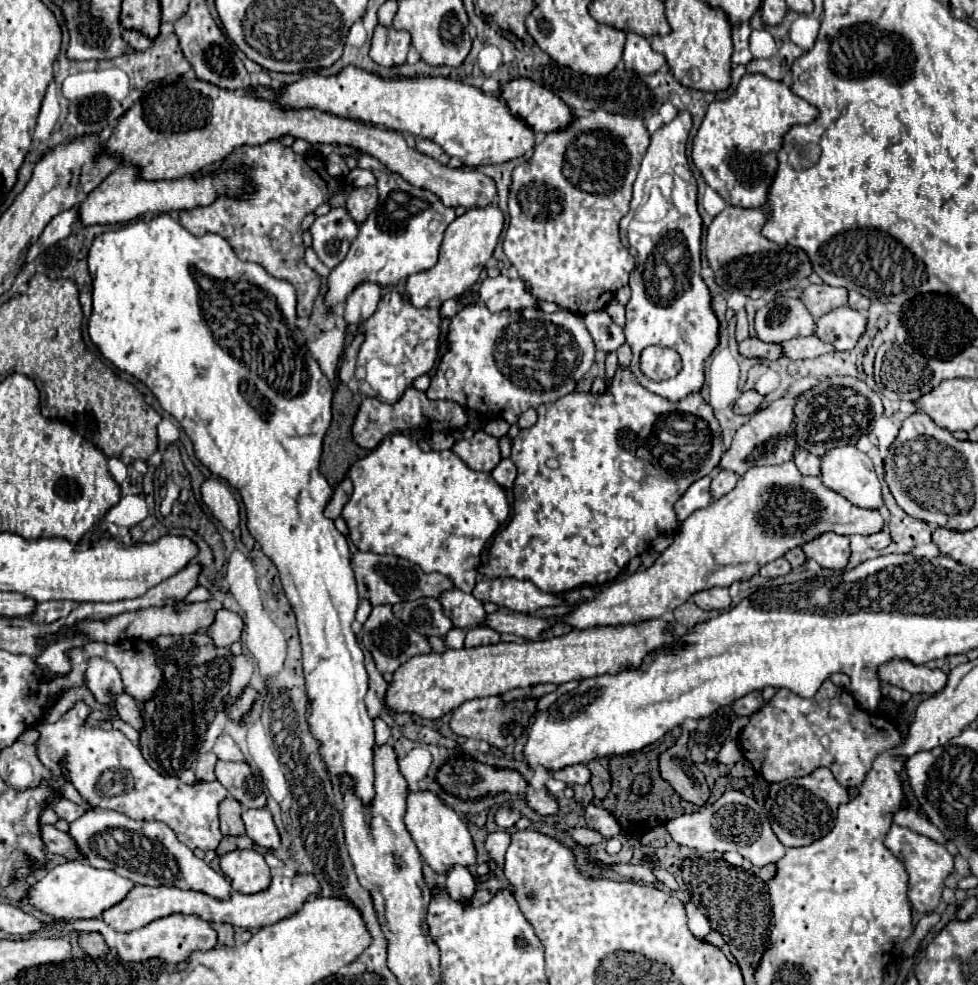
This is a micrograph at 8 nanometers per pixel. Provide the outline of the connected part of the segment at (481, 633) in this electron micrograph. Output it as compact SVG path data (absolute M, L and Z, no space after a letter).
M480 626L480 628L470 628L466 632L464 646L472 648L472 646L484 646L484 644L498 644L498 642L500 642L500 634L496 630Z

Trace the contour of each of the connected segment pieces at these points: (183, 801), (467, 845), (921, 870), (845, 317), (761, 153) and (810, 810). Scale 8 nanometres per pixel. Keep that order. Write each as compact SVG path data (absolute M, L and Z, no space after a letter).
M78 700L58 722L40 722L40 736L36 740L38 760L48 770L64 770L68 780L92 808L110 808L140 820L160 820L168 824L188 848L214 850L222 838L218 802L226 798L226 788L218 780L188 786L180 778L158 774L122 732L86 726L90 712L92 708Z
M416 790L416 792L408 792L408 812L406 812L406 828L418 848L418 852L422 854L424 862L430 864L430 868L438 874L448 872L454 864L464 864L470 866L476 862L476 850L472 844L472 836L466 828L466 822L450 808L444 804L444 800L430 792L430 790Z
M898 824L890 826L888 834L884 836L884 844L906 866L906 872L910 876L908 900L910 900L912 908L916 908L920 914L934 912L940 898L942 898L944 880L954 872L954 858L948 854L948 850L944 846L940 846L940 844L936 844L924 836L918 836L910 828L902 828Z
M850 306L836 308L816 320L814 336L834 346L834 350L844 352L856 346L858 338L866 328L866 316Z
M744 74L734 94L726 100L716 100L694 136L692 160L702 172L706 184L716 190L726 204L740 208L762 208L766 192L776 172L776 152L782 136L796 124L808 124L818 116L818 110L792 94L792 90L762 74Z
M818 768L808 776L772 784L766 798L766 816L776 838L784 846L808 846L832 830L836 822L836 808L842 802L848 802L848 790L832 776L828 768Z

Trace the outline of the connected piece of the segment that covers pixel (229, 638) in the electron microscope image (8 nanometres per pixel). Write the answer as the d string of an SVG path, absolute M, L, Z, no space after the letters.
M220 608L220 610L216 610L216 620L212 622L212 628L206 630L206 634L212 638L212 642L216 646L226 648L232 642L240 640L242 626L244 626L244 622L236 612Z

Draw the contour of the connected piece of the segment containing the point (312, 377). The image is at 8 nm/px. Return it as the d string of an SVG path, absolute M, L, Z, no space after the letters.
M162 214L154 216L152 220L138 220L130 226L124 226L120 230L110 230L100 234L88 254L88 268L94 280L92 290L92 302L94 310L88 320L88 334L90 340L98 346L102 356L110 360L118 370L132 374L134 378L142 380L152 394L158 398L160 406L172 414L188 438L194 444L196 458L216 476L228 480L232 488L236 488L246 504L246 516L248 516L248 530L250 534L260 542L264 554L276 564L282 580L282 588L286 592L288 602L294 608L298 630L300 630L300 644L302 644L302 662L304 662L304 678L306 678L306 690L308 690L308 726L318 742L320 758L324 760L324 768L328 776L342 778L344 774L352 780L352 792L360 798L364 806L372 804L374 800L374 724L372 718L366 712L364 696L368 692L368 674L364 668L364 654L356 642L356 636L352 632L352 622L358 608L358 588L356 578L350 566L350 548L346 538L336 530L334 522L324 518L324 506L332 496L332 488L326 482L326 478L320 474L318 464L322 456L322 440L330 426L330 400L332 400L332 384L318 366L318 362L312 358L312 354L306 348L306 338L296 326L296 290L290 282L278 280L272 274L268 274L260 264L244 262L240 260L230 244L218 236L218 234L206 234L206 236L194 236L190 234L176 216Z

